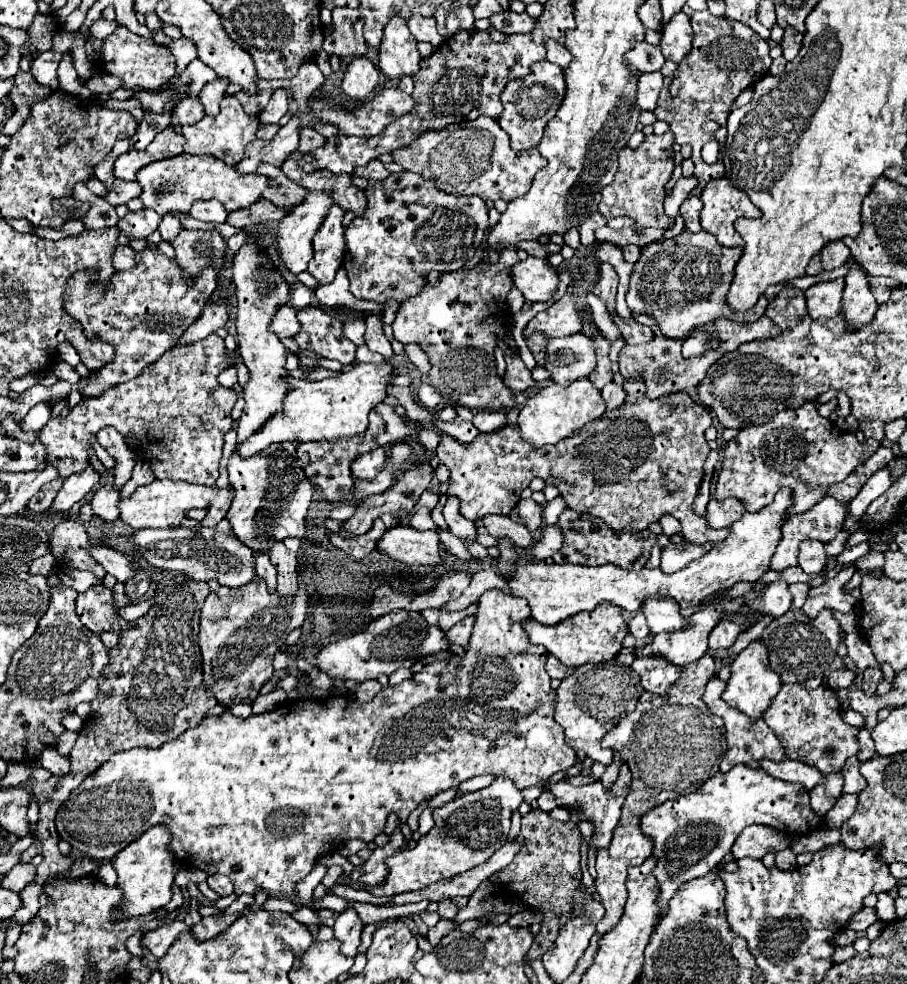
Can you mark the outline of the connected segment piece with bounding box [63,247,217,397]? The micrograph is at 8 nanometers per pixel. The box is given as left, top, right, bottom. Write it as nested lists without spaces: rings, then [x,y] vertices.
[[[147,247],[135,253],[133,269],[115,271],[105,287],[99,287],[99,283],[95,269],[83,269],[69,277],[63,293],[63,309],[83,325],[85,337],[115,347],[113,361],[91,373],[81,397],[99,397],[107,389],[135,379],[145,367],[175,347],[187,327],[199,319],[205,303],[217,289],[217,271],[207,267],[199,275],[191,275],[177,261]]]

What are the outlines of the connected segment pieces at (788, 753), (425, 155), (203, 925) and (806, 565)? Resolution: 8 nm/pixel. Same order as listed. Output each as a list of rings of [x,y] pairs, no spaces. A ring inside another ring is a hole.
[[[803,683],[783,685],[779,695],[775,697],[775,703],[771,703],[763,719],[779,737],[785,749],[785,757],[801,761],[805,765],[813,765],[821,773],[839,771],[847,757],[859,753],[859,743],[855,737],[859,729],[843,723],[839,699],[831,687],[807,689]],[[829,747],[833,747],[835,751],[829,753]]]
[[[491,117],[463,121],[441,131],[427,131],[427,135],[419,135],[411,145],[391,155],[403,169],[433,181],[439,191],[451,195],[479,195],[483,201],[505,199],[507,203],[525,195],[533,175],[547,165],[537,149],[513,151],[509,147],[509,135],[503,133],[499,123]]]
[[[229,913],[229,915],[211,915],[211,917],[203,917],[195,927],[193,927],[193,935],[197,939],[213,939],[215,935],[219,935],[221,931],[225,931],[237,917],[241,917],[241,913]]]
[[[803,541],[799,547],[799,557],[797,557],[797,565],[805,571],[805,573],[821,573],[823,565],[827,561],[825,551],[823,551],[823,543],[819,541]]]

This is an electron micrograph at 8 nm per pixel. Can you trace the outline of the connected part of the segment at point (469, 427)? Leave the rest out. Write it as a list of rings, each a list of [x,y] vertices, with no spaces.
[[[435,417],[435,429],[443,429],[443,435],[453,437],[455,441],[459,439],[461,443],[471,443],[479,431],[475,429],[475,425],[471,421],[463,421],[463,419],[453,419],[453,421],[441,421],[439,417]]]

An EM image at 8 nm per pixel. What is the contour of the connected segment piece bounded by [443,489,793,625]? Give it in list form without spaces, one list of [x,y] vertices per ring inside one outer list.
[[[779,489],[775,499],[755,511],[745,513],[737,523],[731,525],[731,533],[725,541],[711,547],[709,553],[705,553],[701,559],[691,561],[687,567],[683,567],[677,573],[665,575],[661,569],[643,569],[643,571],[623,571],[611,563],[599,565],[599,567],[587,567],[587,565],[547,565],[547,563],[527,563],[519,565],[513,575],[503,577],[493,569],[477,571],[471,577],[469,587],[457,597],[443,605],[443,611],[461,611],[469,605],[477,603],[479,597],[489,589],[499,589],[509,595],[525,597],[531,607],[531,615],[541,625],[555,625],[561,623],[581,611],[593,611],[599,603],[611,603],[617,605],[629,613],[637,613],[643,605],[643,599],[647,595],[659,593],[663,597],[675,599],[681,607],[697,607],[707,595],[719,589],[729,589],[739,581],[755,583],[761,579],[761,575],[769,569],[769,561],[781,541],[781,527],[787,519],[787,509],[793,505],[791,489]]]

